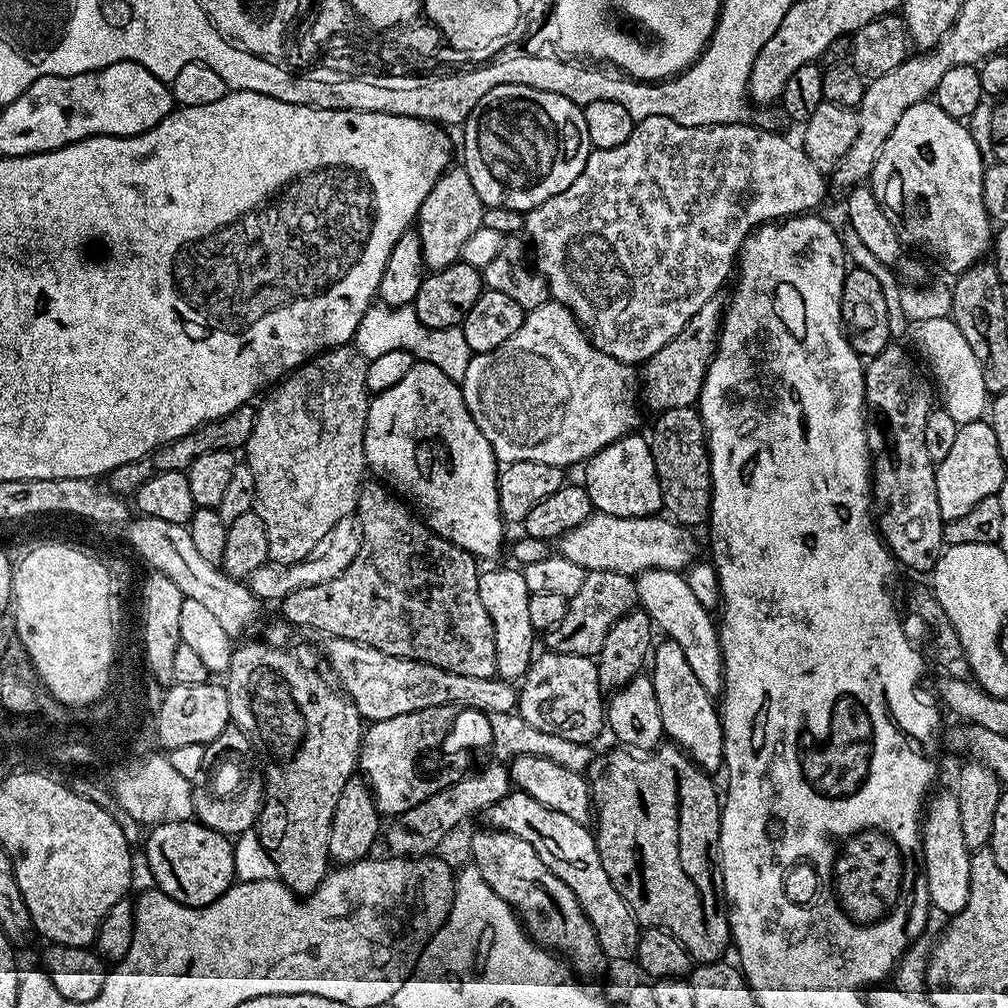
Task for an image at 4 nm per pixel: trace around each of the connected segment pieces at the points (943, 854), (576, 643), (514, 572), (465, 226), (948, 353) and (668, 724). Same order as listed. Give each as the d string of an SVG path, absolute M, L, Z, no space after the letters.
M955 791L938 792L927 801L926 815L922 820L922 870L928 879L928 899L931 907L942 910L951 918L963 910L970 898L970 858L972 852L966 846L966 838L962 838L962 817L958 811L958 798Z
M606 570L585 571L582 590L568 601L566 618L557 628L543 633L542 644L547 651L558 654L595 657L602 642L606 642L608 627L618 618L637 607L636 582L624 573L612 573Z
M519 567L517 568L492 568L489 572L486 570L480 572L478 578L478 598L482 598L482 606L486 606L486 614L490 614L490 622L494 626L494 654L496 655L496 676L502 680L510 680L513 682L523 681L524 676L528 673L528 667L532 665L534 659L534 651L532 647L538 644L538 634L534 630L534 626L530 626L530 598L528 597L529 591L526 586L526 578L523 571Z
M452 166L440 175L434 190L426 194L418 217L425 269L439 270L460 260L460 251L462 246L466 246L466 238L470 238L470 234L474 234L474 230L482 226L485 207L478 198L478 190L474 190L474 185L470 183L470 174L466 174L464 167Z
M948 316L922 321L915 330L917 330L915 351L918 356L920 351L919 359L926 368L928 363L927 371L934 381L939 403L946 410L946 414L950 414L950 418L954 418L954 422L958 425L981 419L989 411L990 395L983 382L982 365L970 350L965 335Z
M667 638L661 641L654 648L650 675L654 682L654 694L658 694L658 710L662 714L665 737L682 749L704 772L719 773L724 767L724 723L720 720L714 697L706 692L702 682L698 682L678 642Z

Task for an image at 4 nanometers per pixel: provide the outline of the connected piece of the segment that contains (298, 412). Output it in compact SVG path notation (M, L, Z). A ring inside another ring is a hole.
M355 347L329 348L288 373L258 404L254 430L250 430L246 445L246 463L250 474L254 474L254 510L258 518L262 518L262 526L266 526L269 561L293 564L306 559L314 546L334 530L339 520L355 513L356 499L360 497L360 489L366 480L364 427L370 403L367 369L368 361Z

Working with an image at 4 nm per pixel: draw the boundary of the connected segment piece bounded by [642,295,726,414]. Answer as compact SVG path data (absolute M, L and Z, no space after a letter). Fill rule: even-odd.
M719 295L710 298L710 302L706 302L706 306L686 322L684 329L643 365L642 400L653 408L653 413L659 414L671 408L691 408L699 401L706 370L716 353L725 307L725 301Z

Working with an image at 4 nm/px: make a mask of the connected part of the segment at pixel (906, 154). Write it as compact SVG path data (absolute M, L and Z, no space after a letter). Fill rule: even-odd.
M926 99L921 104L910 106L910 110L898 118L894 134L886 138L886 146L882 146L882 154L878 154L878 162L870 177L870 187L882 210L886 210L886 218L894 222L894 230L898 230L905 245L913 244L929 252L946 271L959 274L983 261L989 255L994 239L994 225L988 219L986 206L982 202L985 167L969 125L950 118L946 110L939 108L931 99Z

